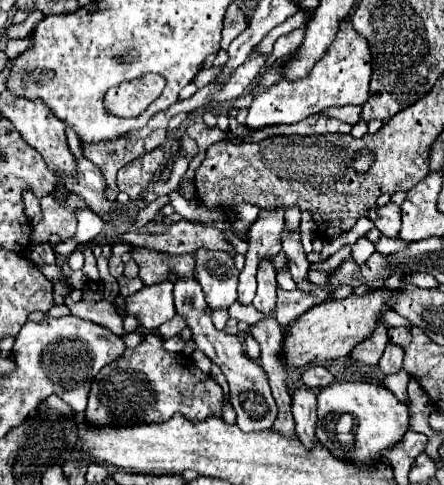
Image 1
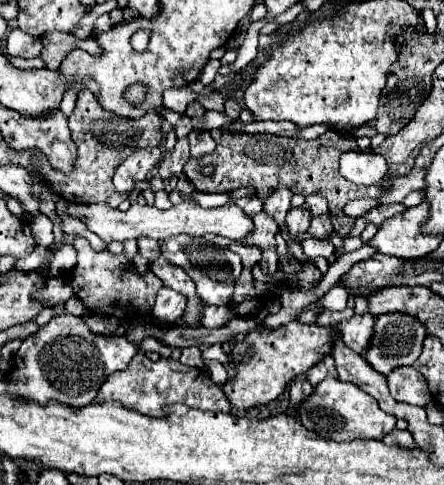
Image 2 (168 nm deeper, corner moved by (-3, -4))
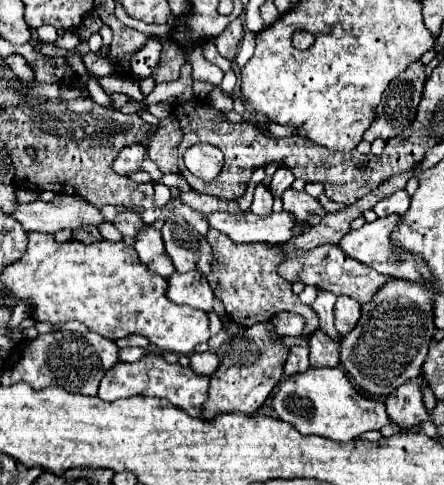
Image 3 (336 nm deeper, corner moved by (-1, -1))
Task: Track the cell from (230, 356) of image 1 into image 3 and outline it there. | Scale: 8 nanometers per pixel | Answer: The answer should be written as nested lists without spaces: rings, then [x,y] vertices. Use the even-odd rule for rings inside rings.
[[[142,226],[142,230],[134,238],[134,248],[138,252],[140,262],[146,264],[156,274],[170,278],[170,274],[176,270],[174,264],[168,260],[162,236],[158,230],[154,230],[154,226]]]

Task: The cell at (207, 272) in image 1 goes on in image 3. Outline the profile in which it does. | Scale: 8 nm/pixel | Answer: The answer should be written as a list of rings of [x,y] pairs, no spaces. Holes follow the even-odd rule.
[[[182,216],[168,218],[162,226],[162,238],[166,246],[166,254],[174,262],[176,270],[192,270],[198,266],[202,274],[210,274],[212,270],[212,256],[210,256],[210,244],[200,236]]]

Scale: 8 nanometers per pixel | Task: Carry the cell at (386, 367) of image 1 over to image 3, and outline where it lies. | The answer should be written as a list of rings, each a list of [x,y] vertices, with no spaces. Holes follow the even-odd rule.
[[[416,378],[416,382],[406,382],[406,386],[398,388],[398,394],[392,394],[390,398],[384,400],[390,422],[400,426],[402,432],[428,420],[428,412],[422,404],[422,392],[420,392],[422,380],[424,378]]]

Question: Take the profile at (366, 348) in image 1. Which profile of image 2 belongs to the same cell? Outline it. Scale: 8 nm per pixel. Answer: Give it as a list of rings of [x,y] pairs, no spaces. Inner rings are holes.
[[[354,315],[352,319],[338,323],[338,329],[342,333],[342,341],[346,341],[346,347],[358,355],[364,355],[374,335],[374,317]]]

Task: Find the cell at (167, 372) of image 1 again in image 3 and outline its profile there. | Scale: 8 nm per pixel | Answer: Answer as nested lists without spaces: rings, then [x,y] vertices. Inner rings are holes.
[[[146,354],[134,364],[122,364],[122,362],[114,364],[100,382],[98,398],[114,402],[118,398],[132,398],[132,396],[156,396],[182,408],[186,414],[198,418],[202,412],[202,404],[208,398],[208,380],[210,376],[198,376],[190,368],[182,368],[180,364],[168,364],[160,354]]]

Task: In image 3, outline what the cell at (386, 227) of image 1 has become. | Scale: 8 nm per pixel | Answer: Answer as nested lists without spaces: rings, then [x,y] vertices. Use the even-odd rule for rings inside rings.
[[[398,190],[394,192],[392,196],[380,200],[376,206],[374,206],[374,212],[378,216],[390,216],[390,214],[404,214],[410,206],[410,196],[406,194],[406,190]]]

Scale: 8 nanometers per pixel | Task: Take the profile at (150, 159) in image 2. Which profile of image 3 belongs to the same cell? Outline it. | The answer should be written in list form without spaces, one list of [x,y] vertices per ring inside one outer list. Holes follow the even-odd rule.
[[[128,144],[120,150],[118,158],[112,162],[112,170],[120,176],[128,176],[136,172],[146,158],[146,146],[144,144]]]

